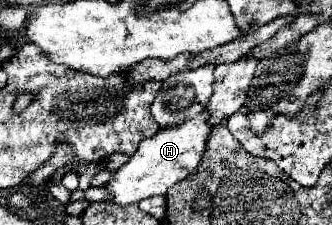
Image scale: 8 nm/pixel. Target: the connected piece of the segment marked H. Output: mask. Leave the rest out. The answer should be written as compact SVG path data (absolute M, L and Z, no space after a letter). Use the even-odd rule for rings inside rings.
M207 112L197 114L191 120L185 120L185 124L177 128L163 128L159 130L153 138L147 138L139 144L137 152L129 158L127 164L123 164L117 172L113 172L111 180L103 184L103 188L109 192L109 198L105 202L115 204L115 206L129 206L129 204L139 204L141 200L147 200L155 194L165 196L165 192L189 176L193 168L197 168L203 150L205 150L205 140L209 136L209 126L207 126Z

